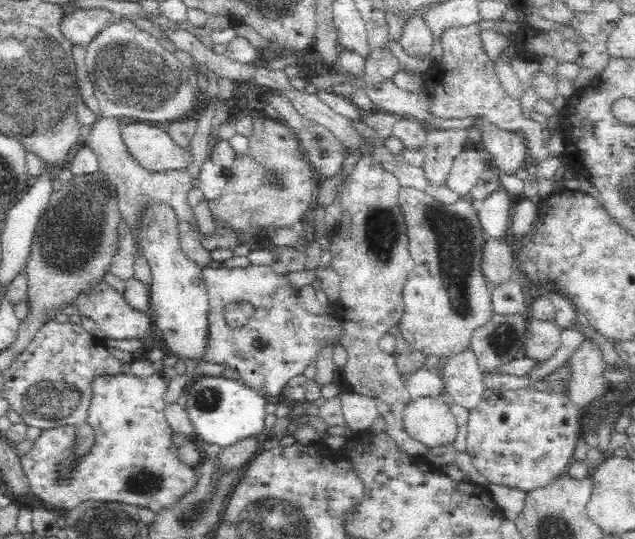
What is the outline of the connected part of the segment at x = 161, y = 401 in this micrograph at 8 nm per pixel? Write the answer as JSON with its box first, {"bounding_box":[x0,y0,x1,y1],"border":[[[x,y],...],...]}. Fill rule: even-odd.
{"bounding_box":[20,373,198,514],"border":[[[118,373],[94,378],[93,406],[88,412],[86,423],[94,431],[94,446],[74,470],[70,482],[55,480],[55,466],[67,461],[69,446],[74,440],[75,426],[64,425],[59,428],[42,431],[33,442],[31,449],[20,457],[22,472],[26,475],[30,492],[47,504],[71,509],[84,501],[121,502],[130,506],[146,508],[154,514],[174,508],[186,494],[192,492],[198,484],[198,473],[195,467],[182,462],[178,448],[174,444],[174,431],[164,415],[167,380],[161,373],[138,378],[132,374]]]}

